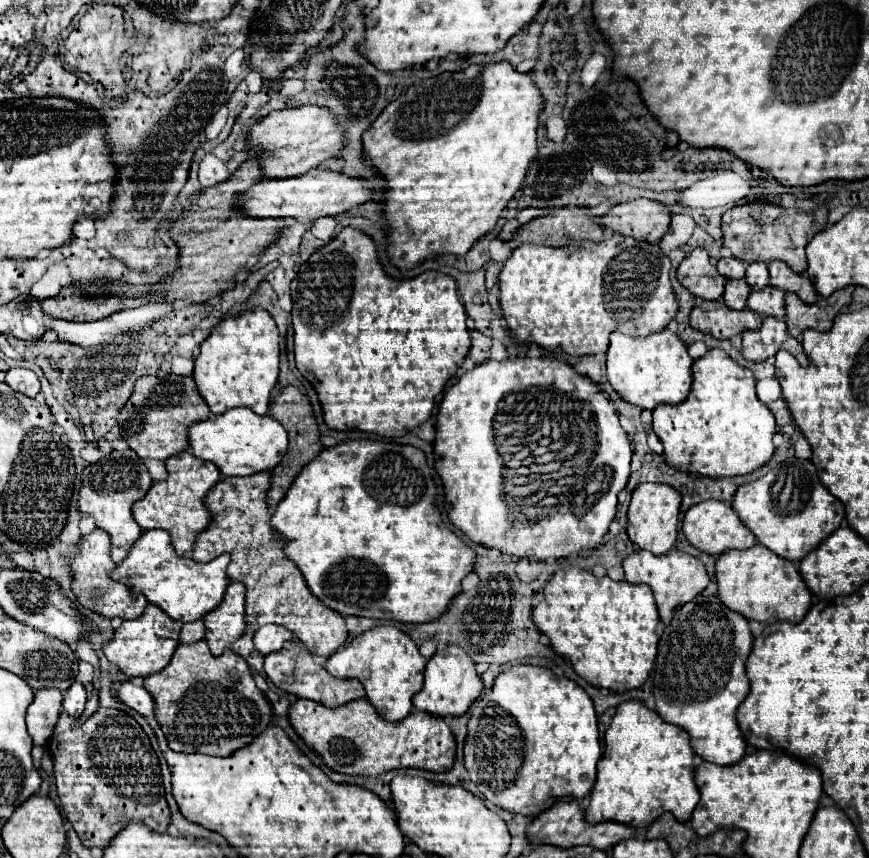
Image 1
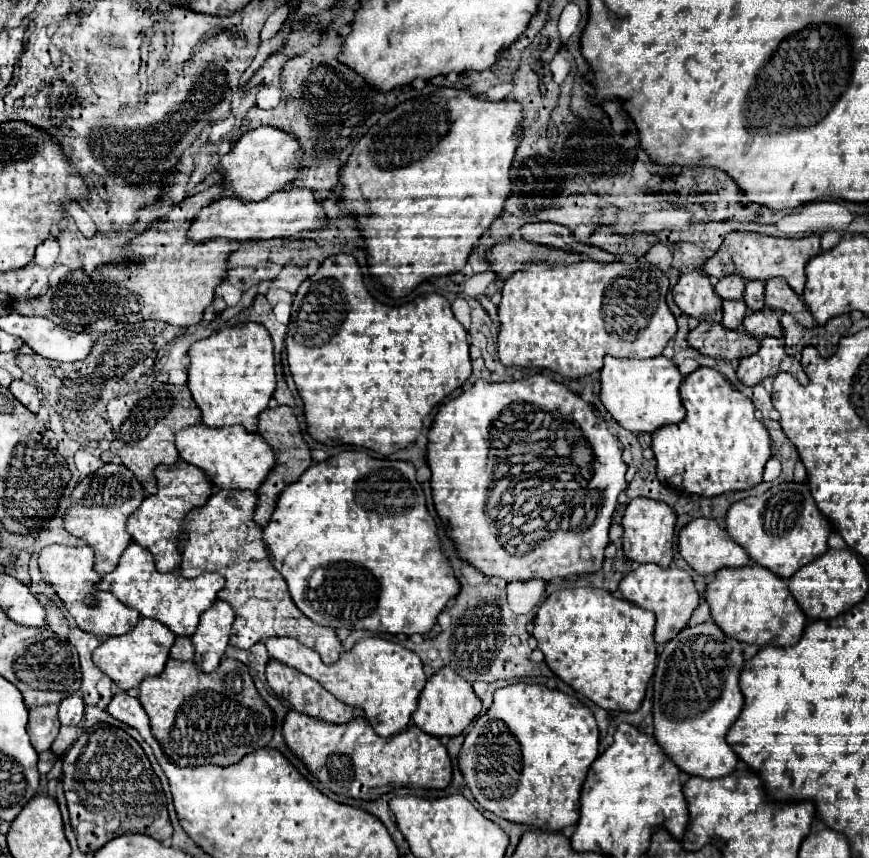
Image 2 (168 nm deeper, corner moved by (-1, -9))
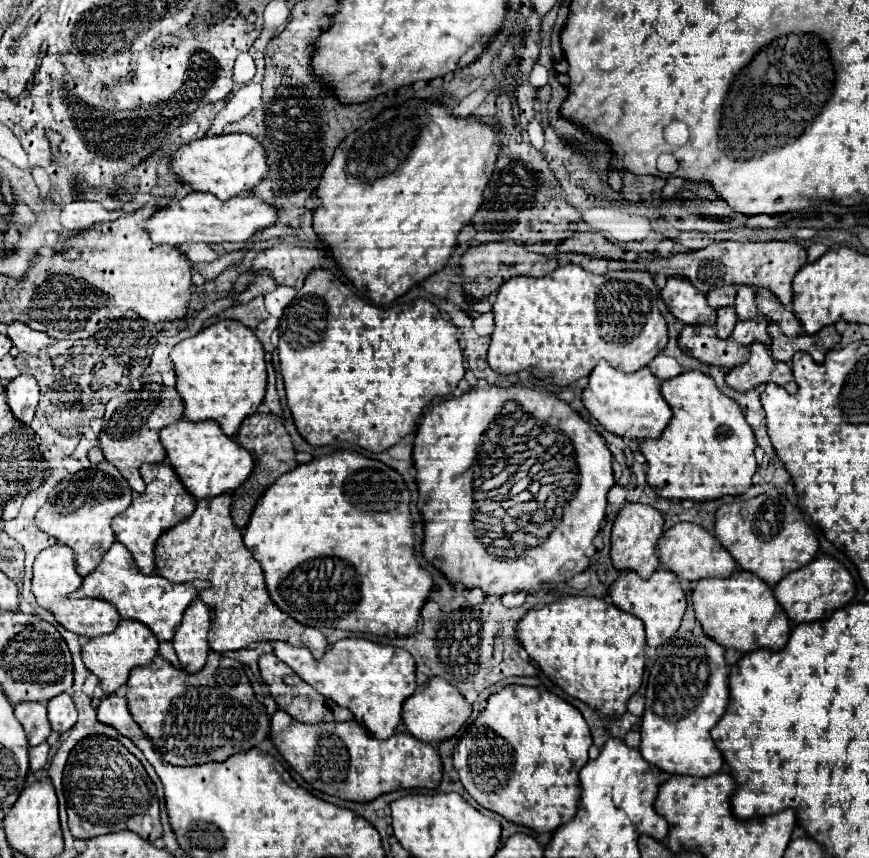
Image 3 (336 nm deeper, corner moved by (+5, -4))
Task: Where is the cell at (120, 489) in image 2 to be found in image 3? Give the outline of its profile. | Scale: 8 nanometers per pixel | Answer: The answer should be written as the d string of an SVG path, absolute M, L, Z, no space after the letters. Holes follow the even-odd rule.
M100 462L72 474L70 480L56 484L48 494L46 504L36 512L34 522L42 532L56 538L56 542L72 548L76 570L80 576L86 576L98 566L98 560L102 560L104 552L114 544L110 522L130 502L132 488L126 484L124 476L110 462Z

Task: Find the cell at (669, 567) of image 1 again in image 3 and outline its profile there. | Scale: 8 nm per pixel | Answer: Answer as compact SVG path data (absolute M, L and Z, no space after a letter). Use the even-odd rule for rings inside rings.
M656 570L648 580L642 580L636 572L620 572L618 580L610 586L608 596L614 606L644 622L646 644L654 648L662 646L676 634L676 630L680 628L682 616L686 612L686 596L682 592L680 580L670 570Z

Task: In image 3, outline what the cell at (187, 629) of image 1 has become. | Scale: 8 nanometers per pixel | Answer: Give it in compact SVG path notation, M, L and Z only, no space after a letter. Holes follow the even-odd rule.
M162 642L162 644L160 644L160 654L162 654L164 658L168 658L168 660L170 660L170 664L174 664L174 666L176 666L177 669L184 670L182 664L178 662L176 654L174 654L172 642Z

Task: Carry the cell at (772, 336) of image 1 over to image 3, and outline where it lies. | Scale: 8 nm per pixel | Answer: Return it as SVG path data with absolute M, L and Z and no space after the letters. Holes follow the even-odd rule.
M754 342L750 346L748 364L732 368L726 376L726 386L730 386L736 392L748 392L748 390L752 390L760 384L768 384L768 382L774 382L774 384L786 388L786 392L790 392L790 394L796 392L796 382L794 382L790 364L780 364L780 362L772 360L770 350L760 342Z

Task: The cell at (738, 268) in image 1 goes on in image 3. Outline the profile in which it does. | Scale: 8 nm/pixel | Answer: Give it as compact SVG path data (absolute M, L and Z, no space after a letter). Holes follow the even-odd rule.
M722 286L722 288L714 288L706 300L708 304L718 310L718 308L724 308L724 306L732 306L734 304L734 298L736 298L736 286Z

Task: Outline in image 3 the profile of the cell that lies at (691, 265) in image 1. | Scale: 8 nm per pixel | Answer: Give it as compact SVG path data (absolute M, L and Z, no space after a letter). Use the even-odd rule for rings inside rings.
M668 278L666 286L660 292L668 310L682 324L714 324L716 310L708 306L706 296L698 292L688 280Z

